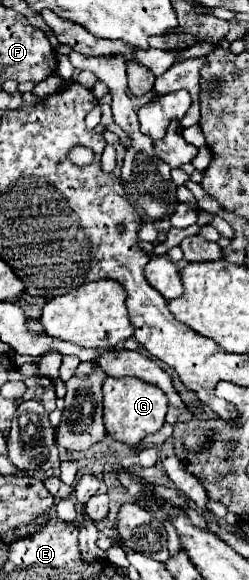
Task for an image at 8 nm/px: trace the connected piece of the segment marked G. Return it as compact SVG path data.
M108 376L104 380L104 424L114 440L136 446L142 438L162 428L166 410L168 410L168 398L158 386L146 384L140 378L132 378L132 376L124 376L124 378Z

